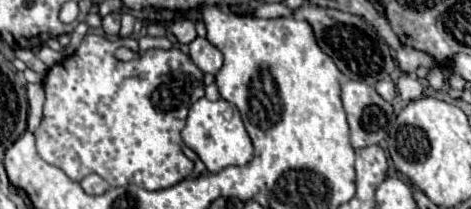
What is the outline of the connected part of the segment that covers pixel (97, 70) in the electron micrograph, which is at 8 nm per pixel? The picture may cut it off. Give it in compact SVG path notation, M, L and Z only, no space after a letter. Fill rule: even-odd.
M88 33L74 55L50 67L48 75L44 77L44 91L46 91L44 117L40 127L36 129L38 153L46 163L60 167L72 181L82 181L86 175L98 173L110 183L110 187L120 187L124 183L136 183L152 191L172 187L194 171L194 163L180 149L182 145L180 131L186 125L186 121L178 121L178 119L186 119L188 109L194 103L194 95L196 99L200 99L204 95L204 87L200 81L192 77L186 79L186 75L180 73L184 68L181 65L190 63L187 60L190 58L175 47L170 50L149 49L142 53L140 58L123 62L114 59L114 51L121 46L133 50L134 53L139 51L138 42L130 37L110 41L96 33ZM158 95L174 95L174 99L164 101Z

